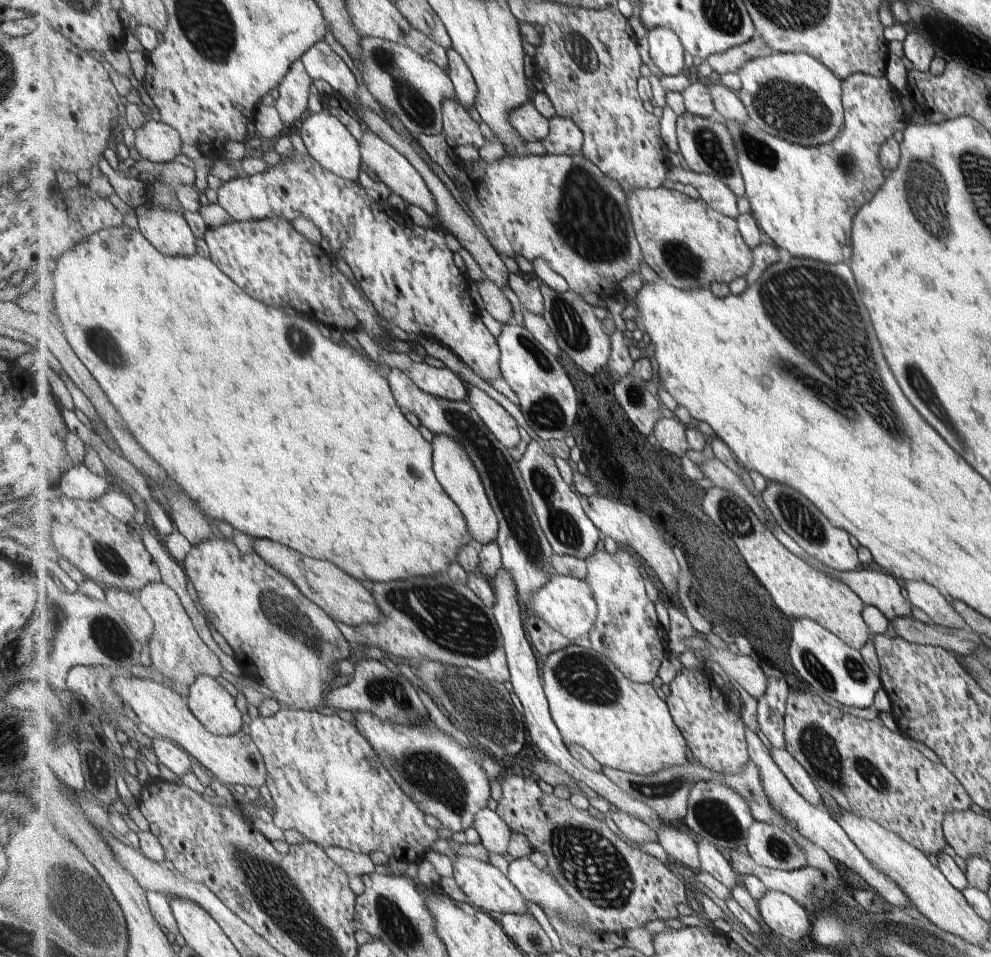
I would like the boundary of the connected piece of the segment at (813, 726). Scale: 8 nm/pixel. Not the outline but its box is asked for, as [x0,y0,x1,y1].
[785,691,972,856]

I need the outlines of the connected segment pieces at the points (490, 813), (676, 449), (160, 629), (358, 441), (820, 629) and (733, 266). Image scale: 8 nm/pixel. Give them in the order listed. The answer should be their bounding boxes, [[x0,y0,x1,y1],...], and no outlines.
[[474,808,514,855],[655,418,691,456],[138,582,227,688],[22,224,476,583],[789,618,881,708],[626,186,753,290]]

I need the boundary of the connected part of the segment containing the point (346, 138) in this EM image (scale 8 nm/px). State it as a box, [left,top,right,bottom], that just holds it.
[299,110,363,180]

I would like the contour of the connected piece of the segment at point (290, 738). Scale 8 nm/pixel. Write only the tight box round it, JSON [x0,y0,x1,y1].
[249,709,439,863]

